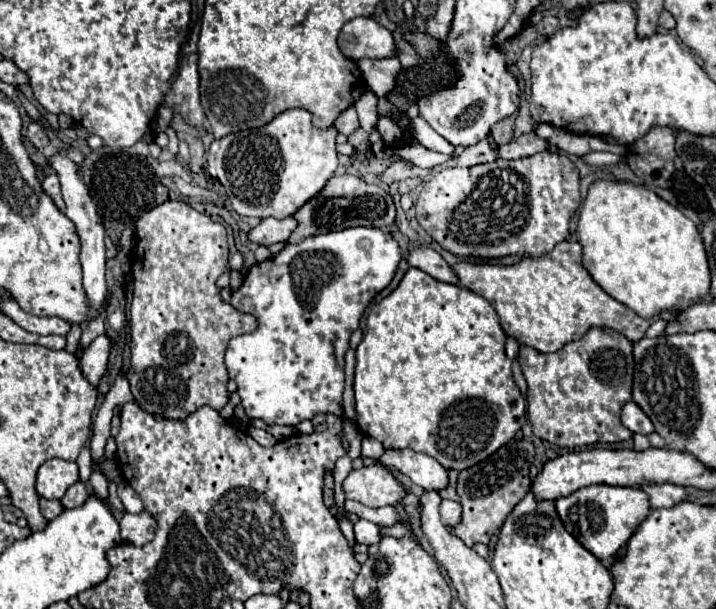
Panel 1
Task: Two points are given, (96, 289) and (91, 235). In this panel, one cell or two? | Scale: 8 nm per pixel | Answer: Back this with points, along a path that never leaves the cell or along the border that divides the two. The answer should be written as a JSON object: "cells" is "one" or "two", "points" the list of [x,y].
{"cells":"one","points":[[100,284],[92,253]]}

